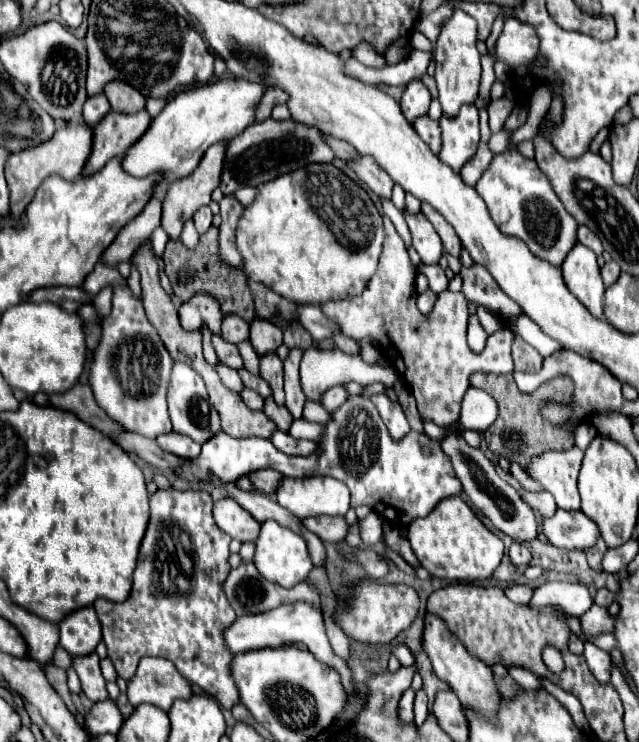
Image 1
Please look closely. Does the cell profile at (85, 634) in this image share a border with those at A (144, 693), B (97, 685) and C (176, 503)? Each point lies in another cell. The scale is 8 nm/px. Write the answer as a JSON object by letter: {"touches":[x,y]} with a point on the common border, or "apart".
{"A":"apart","B":{"touches":[84,655]},"C":{"touches":[99,621]}}

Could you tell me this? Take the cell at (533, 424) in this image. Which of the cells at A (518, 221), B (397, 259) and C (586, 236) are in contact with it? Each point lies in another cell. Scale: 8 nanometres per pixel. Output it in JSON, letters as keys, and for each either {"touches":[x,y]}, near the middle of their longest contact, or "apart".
{"A":"apart","B":{"touches":[486,372]},"C":"apart"}

